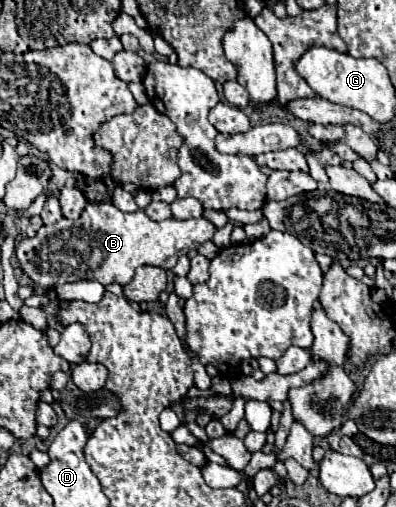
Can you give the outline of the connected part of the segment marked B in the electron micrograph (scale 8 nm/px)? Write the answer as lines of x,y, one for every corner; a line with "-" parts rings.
89,202
81,214
81,218
77,220
69,220
69,218
61,218
59,222
51,224
51,226
43,226
33,238
23,238
21,244
17,244
17,258
21,262
23,272
39,286
49,288
51,284
65,284
75,282
75,280
99,280
101,284
111,284
111,282
119,282
119,284
127,284
131,282
135,268
137,266
159,266
163,270
169,270
175,266
177,258
187,254
189,250
195,250
199,244
207,242
213,238
213,234
217,232
217,226
211,224
207,218
191,218
191,220
163,220
163,222
153,222
151,218
147,218
147,214
143,210
137,212
121,212
119,208
115,208
111,202

